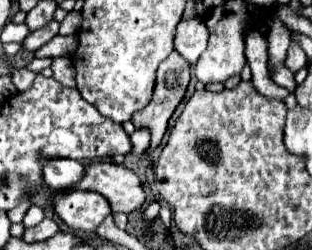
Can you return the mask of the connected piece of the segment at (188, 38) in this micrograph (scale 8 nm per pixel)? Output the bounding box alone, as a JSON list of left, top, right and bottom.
[175,18,209,64]

